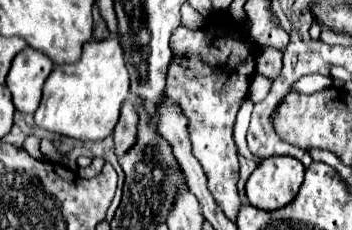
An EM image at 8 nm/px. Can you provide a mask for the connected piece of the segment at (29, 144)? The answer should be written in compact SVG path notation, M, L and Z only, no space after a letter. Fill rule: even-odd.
M30 135L25 139L23 148L30 156L38 160L46 160L39 148L39 138L35 135Z

